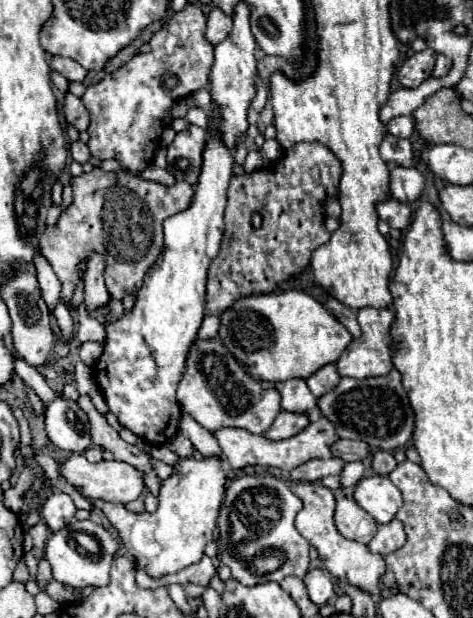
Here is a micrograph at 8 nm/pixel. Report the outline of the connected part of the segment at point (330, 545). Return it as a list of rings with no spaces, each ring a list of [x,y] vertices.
[[[296,482],[292,492],[302,500],[302,510],[296,514],[296,530],[318,550],[320,560],[334,578],[344,578],[370,594],[380,594],[380,576],[384,574],[384,558],[372,554],[364,544],[344,538],[334,526],[334,494],[320,482]]]

